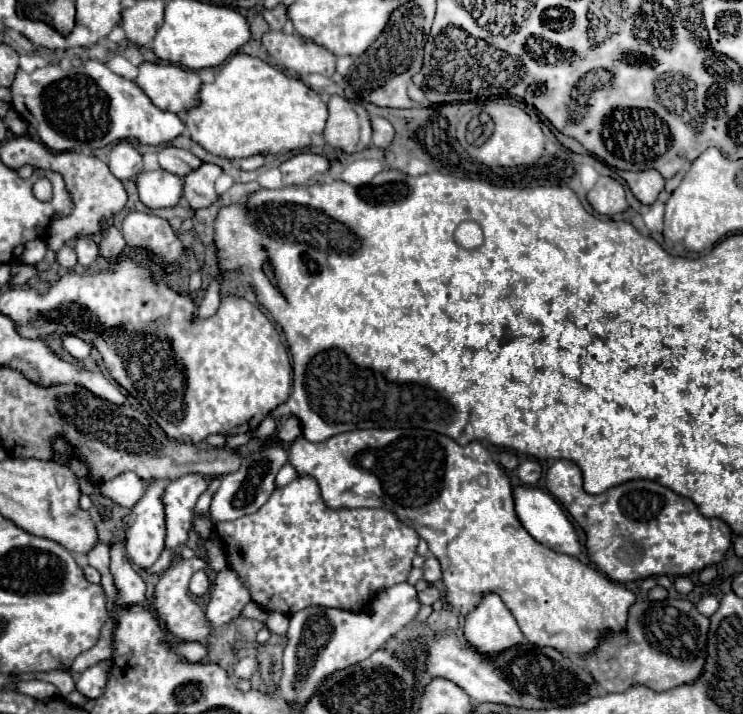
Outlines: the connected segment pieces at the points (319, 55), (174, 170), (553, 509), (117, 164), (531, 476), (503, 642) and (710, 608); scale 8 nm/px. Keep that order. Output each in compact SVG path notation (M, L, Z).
M265 32L263 46L283 68L299 76L313 72L333 76L335 72L335 56L323 46L303 40L299 34Z
M175 146L161 148L159 154L157 154L157 160L159 160L163 170L167 170L171 174L177 174L177 176L185 176L193 168L199 168L199 164L201 164L201 160L197 156L193 156L187 150L175 148Z
M517 486L515 488L515 510L517 516L521 520L521 524L525 526L525 530L543 546L559 552L559 554L567 554L567 556L579 556L581 554L581 542L579 542L579 534L575 530L575 526L571 524L571 520L567 518L567 514L563 512L563 508L559 506L559 502L539 490L539 488L525 488L525 486Z
M127 140L117 142L111 148L107 164L109 164L109 170L119 180L131 180L131 178L137 176L137 172L143 170L143 158L141 158L139 150L131 142L127 142Z
M529 458L529 460L523 460L517 468L517 476L527 484L527 486L535 486L541 478L541 466L537 460Z
M493 592L483 594L475 610L465 616L463 628L469 644L477 644L481 652L501 652L525 640L515 616Z
M707 596L707 598L701 598L701 602L697 604L697 608L699 608L699 612L703 614L703 616L711 616L717 608L719 608L719 600L715 598L715 596Z

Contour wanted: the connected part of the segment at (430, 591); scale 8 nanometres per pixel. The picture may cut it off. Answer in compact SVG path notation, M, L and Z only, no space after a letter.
M429 586L427 590L419 592L419 600L421 600L421 604L435 604L439 598L441 598L441 590L439 590L437 586Z

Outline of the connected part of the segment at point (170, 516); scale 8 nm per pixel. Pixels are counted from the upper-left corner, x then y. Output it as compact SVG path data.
M185 474L177 480L173 480L169 484L169 488L165 490L165 516L167 516L167 548L165 552L161 554L161 558L151 566L151 568L145 568L145 572L149 574L161 574L165 572L165 568L171 566L171 560L173 560L173 554L177 548L181 548L185 542L187 542L187 534L191 530L191 522L193 522L193 508L195 508L195 502L197 498L207 490L207 480L201 476L201 474Z

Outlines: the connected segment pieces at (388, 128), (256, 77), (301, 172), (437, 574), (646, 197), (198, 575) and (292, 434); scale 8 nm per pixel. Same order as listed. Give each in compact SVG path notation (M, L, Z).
M371 118L371 126L373 126L373 136L371 136L373 146L387 148L393 140L393 134L395 134L391 122L385 118Z
M245 52L233 54L211 84L201 84L197 106L185 112L191 140L229 160L301 150L311 144L311 134L323 134L325 122L327 106L317 92Z
M301 152L291 156L291 160L283 162L279 168L283 172L283 182L285 186L297 186L305 184L311 176L319 172L327 172L331 162L325 156L311 154L311 152Z
M429 556L427 560L425 560L425 564L423 564L423 570L425 570L425 580L429 582L429 584L435 584L435 582L439 582L441 580L441 564L439 564L439 560L435 558L435 556Z
M617 170L617 174L629 184L635 198L643 204L653 204L665 186L665 180L657 170L643 170L643 172Z
M203 570L195 572L193 578L191 578L191 584L189 584L189 592L195 594L195 596L203 596L203 594L207 594L207 590L209 590L207 574Z
M289 416L277 436L279 440L295 440L297 436L301 436L301 422L295 416Z

